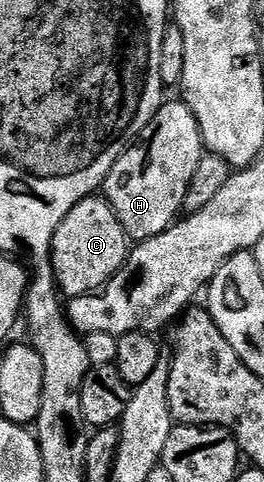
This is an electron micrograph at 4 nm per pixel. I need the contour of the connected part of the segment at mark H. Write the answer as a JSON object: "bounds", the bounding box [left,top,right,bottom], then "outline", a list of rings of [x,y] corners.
{"bounds":[101,101,204,240],"outline":[[[182,101],[164,102],[138,142],[115,162],[101,188],[128,240],[152,239],[175,226],[187,202],[193,173],[197,173],[204,154],[197,117]]]}

